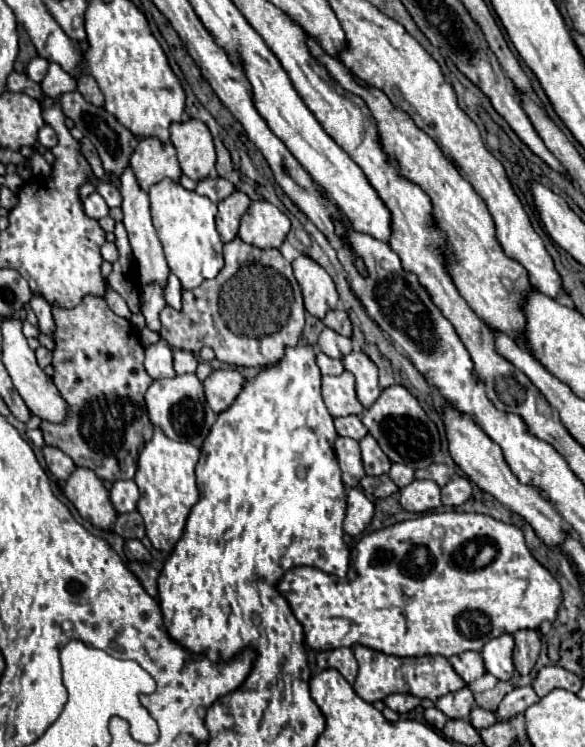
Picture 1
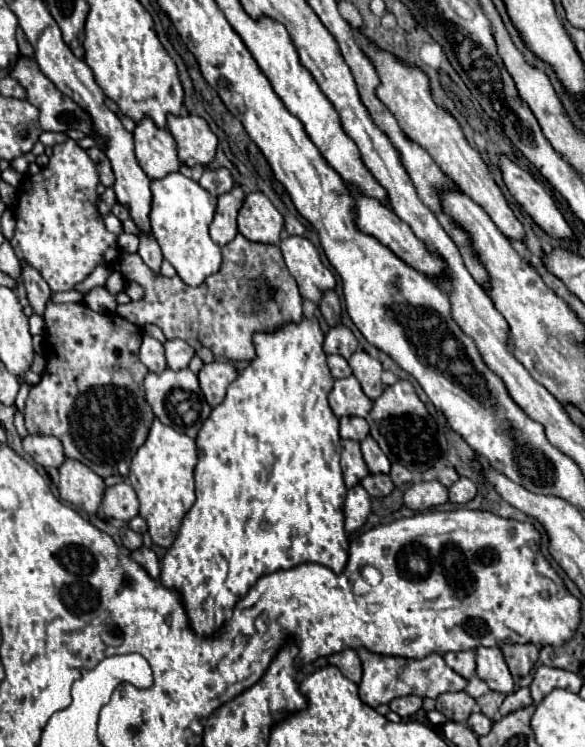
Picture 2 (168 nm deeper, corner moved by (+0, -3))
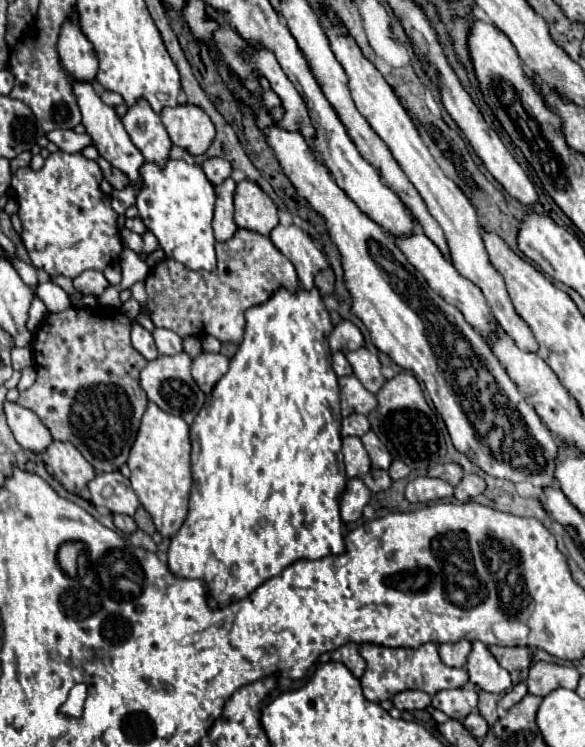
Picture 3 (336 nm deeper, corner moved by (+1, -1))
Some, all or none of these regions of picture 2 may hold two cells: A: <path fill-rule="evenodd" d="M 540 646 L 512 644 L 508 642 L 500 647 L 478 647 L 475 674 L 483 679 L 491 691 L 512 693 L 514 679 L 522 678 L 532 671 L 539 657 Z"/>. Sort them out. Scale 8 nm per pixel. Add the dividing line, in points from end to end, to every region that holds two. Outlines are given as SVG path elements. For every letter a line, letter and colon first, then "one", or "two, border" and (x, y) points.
A: two, border (500, 647), (504, 663), (514, 678)

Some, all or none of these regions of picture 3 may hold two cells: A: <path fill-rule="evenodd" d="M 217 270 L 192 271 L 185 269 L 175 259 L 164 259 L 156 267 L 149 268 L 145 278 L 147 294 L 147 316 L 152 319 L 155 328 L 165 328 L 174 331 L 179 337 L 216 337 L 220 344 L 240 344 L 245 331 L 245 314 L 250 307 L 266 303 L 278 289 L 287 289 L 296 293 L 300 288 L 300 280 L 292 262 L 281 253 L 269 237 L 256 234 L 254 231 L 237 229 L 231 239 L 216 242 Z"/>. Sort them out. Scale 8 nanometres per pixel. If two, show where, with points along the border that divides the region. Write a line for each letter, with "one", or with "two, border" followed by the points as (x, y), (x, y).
A: one

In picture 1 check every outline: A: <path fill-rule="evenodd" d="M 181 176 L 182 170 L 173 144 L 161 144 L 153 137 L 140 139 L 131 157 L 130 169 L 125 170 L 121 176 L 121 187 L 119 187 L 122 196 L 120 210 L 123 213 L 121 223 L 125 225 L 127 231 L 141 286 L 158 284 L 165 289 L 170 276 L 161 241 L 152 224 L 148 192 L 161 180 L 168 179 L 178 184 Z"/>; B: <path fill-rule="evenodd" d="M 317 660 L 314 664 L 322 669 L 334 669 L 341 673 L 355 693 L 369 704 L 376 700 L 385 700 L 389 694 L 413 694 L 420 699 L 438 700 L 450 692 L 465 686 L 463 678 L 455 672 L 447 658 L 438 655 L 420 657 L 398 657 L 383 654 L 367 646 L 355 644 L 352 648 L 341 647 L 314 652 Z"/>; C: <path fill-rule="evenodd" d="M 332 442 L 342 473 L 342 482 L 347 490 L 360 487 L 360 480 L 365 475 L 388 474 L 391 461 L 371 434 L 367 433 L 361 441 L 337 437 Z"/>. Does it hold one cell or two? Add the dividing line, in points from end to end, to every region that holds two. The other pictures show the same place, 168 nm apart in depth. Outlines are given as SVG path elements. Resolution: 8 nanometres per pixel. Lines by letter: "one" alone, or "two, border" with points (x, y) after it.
A: two, border (130, 169), (138, 185), (147, 193)
B: two, border (352, 648), (352, 654), (357, 662), (357, 673), (354, 682), (351, 684)
C: two, border (360, 441), (359, 453), (366, 474)

